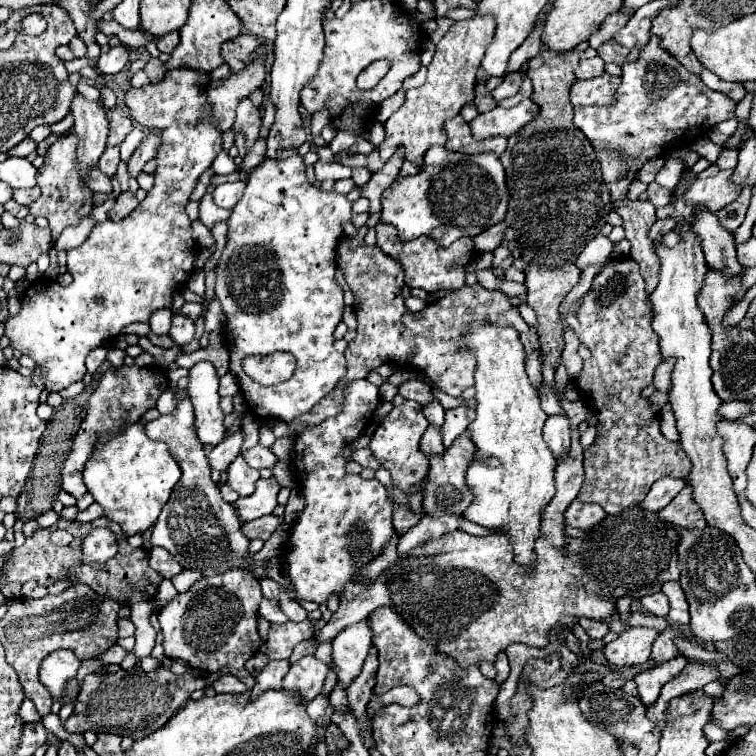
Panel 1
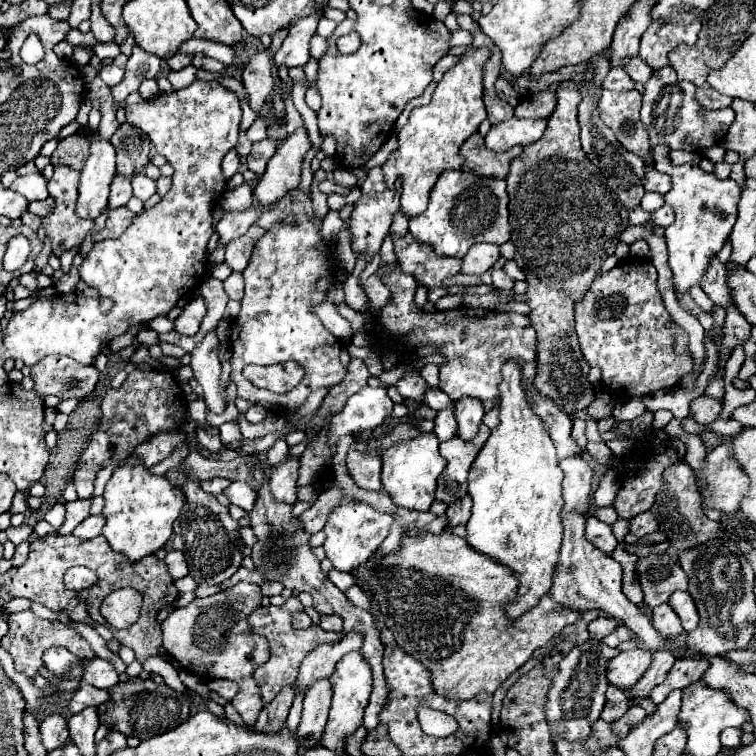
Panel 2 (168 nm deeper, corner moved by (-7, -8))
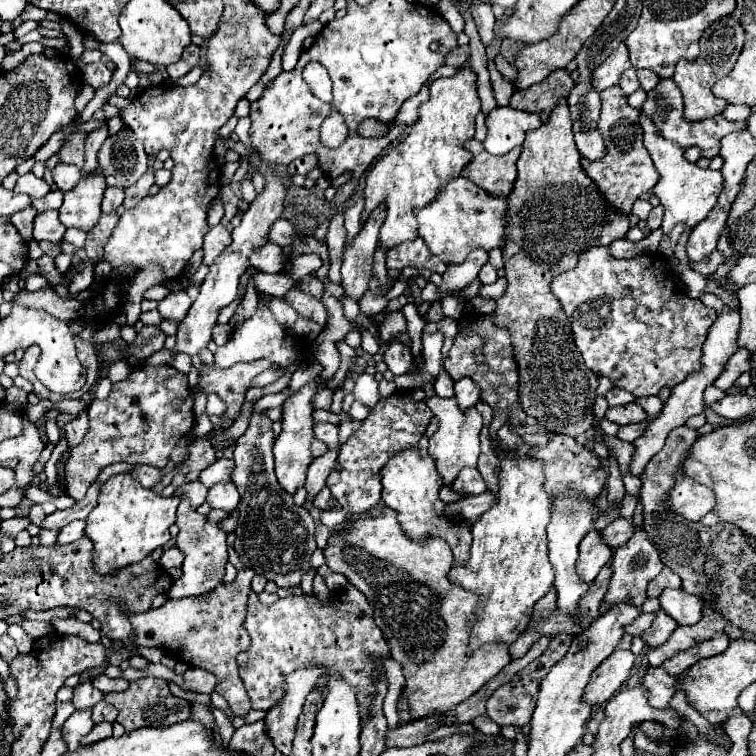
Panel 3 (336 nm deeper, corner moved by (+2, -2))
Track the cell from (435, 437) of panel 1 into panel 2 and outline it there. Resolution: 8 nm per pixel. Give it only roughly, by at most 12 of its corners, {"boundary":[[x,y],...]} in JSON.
{"boundary":[[454,404],[440,410],[434,424],[438,440],[458,430]]}

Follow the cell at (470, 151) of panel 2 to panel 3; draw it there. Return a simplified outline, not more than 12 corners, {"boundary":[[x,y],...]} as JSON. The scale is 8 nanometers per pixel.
{"boundary":[[475,138],[461,174],[489,194],[507,196],[521,148],[491,156]]}

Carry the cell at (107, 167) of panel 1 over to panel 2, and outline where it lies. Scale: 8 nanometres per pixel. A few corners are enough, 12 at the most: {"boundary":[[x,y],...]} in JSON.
{"boundary":[[116,176],[110,190],[110,208],[126,206],[132,198],[130,178]]}

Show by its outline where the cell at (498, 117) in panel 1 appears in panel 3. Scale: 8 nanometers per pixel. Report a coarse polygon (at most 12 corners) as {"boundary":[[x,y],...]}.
{"boundary":[[499,106],[487,114],[489,154],[523,144],[537,114]]}

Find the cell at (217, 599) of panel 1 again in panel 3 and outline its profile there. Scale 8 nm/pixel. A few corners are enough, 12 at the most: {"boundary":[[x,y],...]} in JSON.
{"boundary":[[253,570],[133,614],[137,646],[213,672],[235,716]]}

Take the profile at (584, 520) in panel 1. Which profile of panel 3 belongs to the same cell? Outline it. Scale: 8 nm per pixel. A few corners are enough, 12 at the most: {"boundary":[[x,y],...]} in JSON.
{"boundary":[[601,532],[579,542],[577,574],[591,584],[609,562]]}

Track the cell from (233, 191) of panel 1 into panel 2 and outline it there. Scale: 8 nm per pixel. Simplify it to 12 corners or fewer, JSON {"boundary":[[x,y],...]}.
{"boundary":[[258,206],[224,212],[216,224],[218,244],[240,238],[258,220]]}

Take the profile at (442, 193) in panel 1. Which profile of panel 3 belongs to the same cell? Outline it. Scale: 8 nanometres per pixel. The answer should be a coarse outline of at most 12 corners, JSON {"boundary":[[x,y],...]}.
{"boundary":[[463,176],[417,210],[445,264],[503,248],[505,198]]}

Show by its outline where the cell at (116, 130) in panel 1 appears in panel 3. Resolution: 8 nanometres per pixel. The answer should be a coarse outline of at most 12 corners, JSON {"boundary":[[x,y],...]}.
{"boundary":[[123,126],[103,142],[107,186],[129,188],[147,172],[143,144]]}

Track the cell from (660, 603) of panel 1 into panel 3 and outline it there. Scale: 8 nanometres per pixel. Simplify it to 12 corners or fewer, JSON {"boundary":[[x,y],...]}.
{"boundary":[[657,610],[651,628],[641,634],[647,646],[657,648],[679,624]]}

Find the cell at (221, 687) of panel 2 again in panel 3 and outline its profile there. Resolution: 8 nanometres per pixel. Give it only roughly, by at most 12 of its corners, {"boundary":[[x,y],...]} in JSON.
{"boundary":[[187,668],[185,690],[215,692],[217,678],[203,668]]}

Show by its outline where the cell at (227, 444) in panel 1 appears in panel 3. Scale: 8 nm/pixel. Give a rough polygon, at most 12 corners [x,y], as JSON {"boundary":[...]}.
{"boundary":[[201,480],[185,482],[177,494],[185,494],[193,508],[205,502],[207,490]]}

